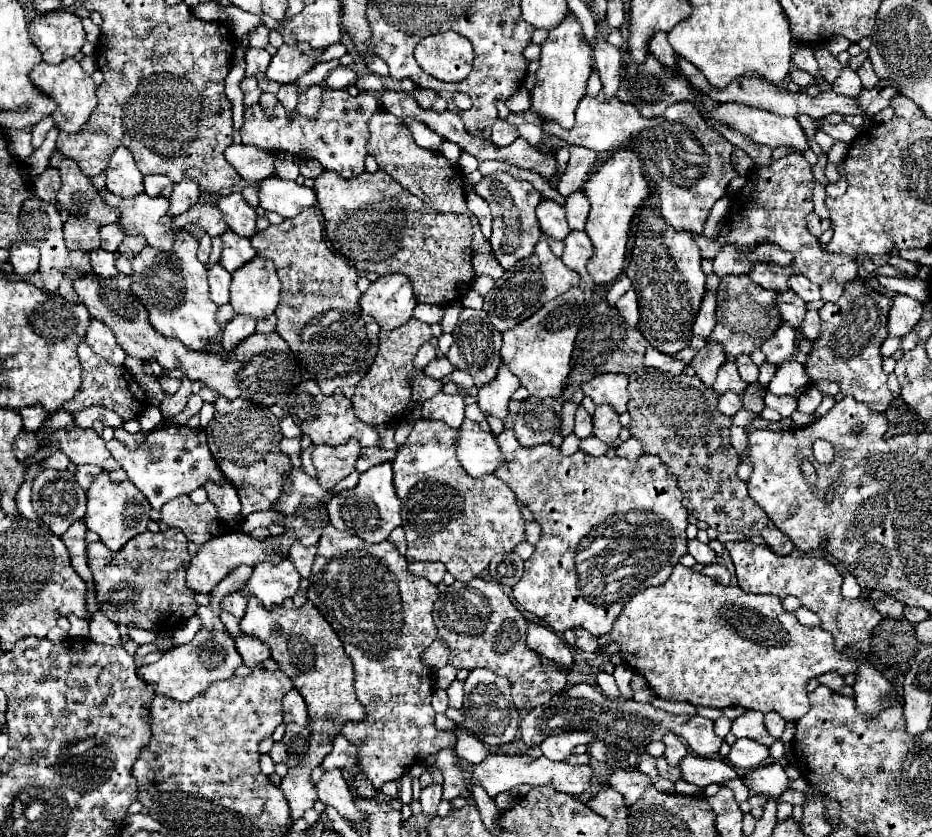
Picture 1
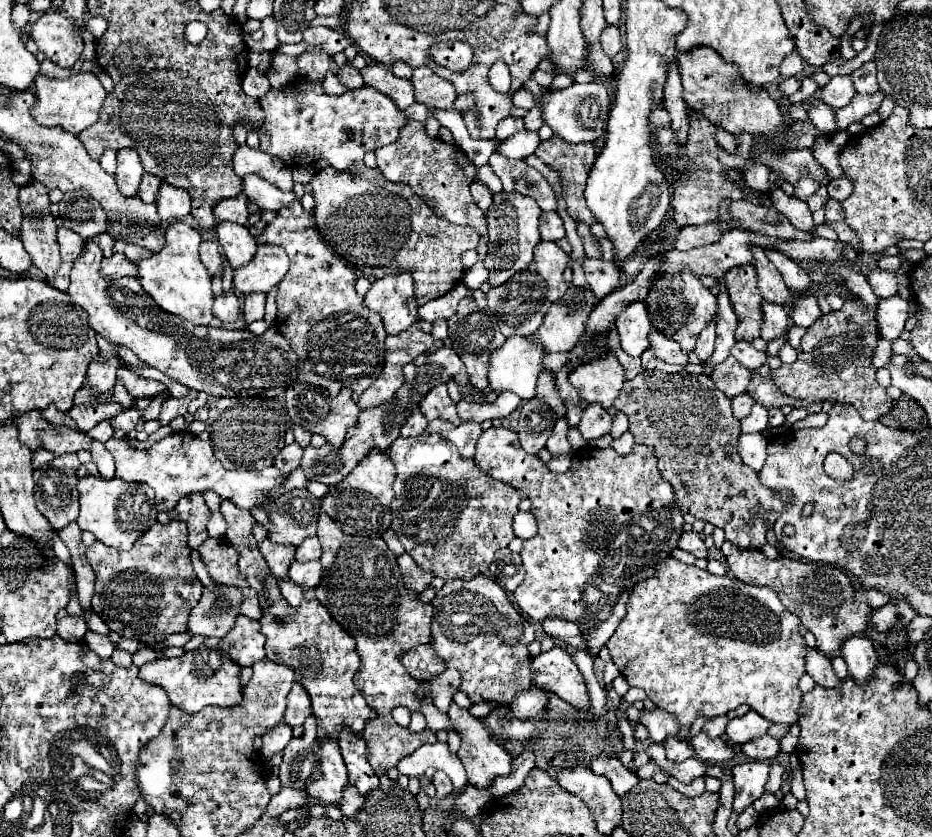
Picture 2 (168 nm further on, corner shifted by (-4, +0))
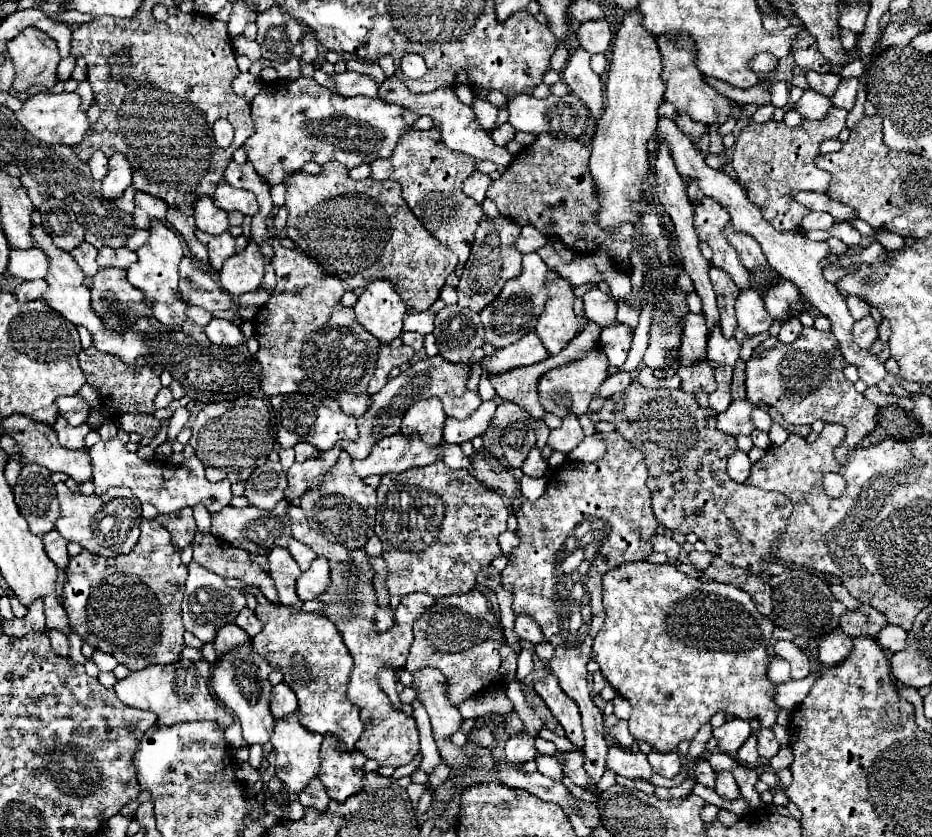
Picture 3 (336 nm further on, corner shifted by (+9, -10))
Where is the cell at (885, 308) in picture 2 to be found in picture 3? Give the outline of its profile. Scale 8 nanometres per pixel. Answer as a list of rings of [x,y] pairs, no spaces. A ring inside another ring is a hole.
[[[872,315],[856,321],[854,339],[856,339],[856,345],[864,349],[870,349],[874,345],[874,341],[878,339],[878,323],[872,319]]]

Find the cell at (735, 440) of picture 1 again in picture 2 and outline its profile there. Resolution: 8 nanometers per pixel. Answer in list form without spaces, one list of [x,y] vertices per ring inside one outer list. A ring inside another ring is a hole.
[[[743,433],[739,437],[739,455],[743,463],[755,471],[759,471],[765,465],[765,457],[767,457],[765,447],[767,447],[767,439],[761,433],[751,433],[751,435]]]

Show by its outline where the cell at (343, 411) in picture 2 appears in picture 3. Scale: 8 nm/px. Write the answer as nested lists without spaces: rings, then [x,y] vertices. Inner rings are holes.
[[[276,395],[270,397],[272,409],[278,419],[278,443],[286,447],[294,447],[300,441],[314,445],[318,451],[332,449],[342,439],[356,439],[358,427],[356,419],[346,415],[336,399],[320,399],[312,395]]]

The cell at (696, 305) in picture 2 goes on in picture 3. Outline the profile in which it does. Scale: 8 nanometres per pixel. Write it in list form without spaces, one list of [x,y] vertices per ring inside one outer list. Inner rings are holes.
[[[686,313],[682,317],[682,341],[680,341],[680,365],[694,363],[696,359],[706,357],[706,339],[708,327],[704,323],[702,313]]]

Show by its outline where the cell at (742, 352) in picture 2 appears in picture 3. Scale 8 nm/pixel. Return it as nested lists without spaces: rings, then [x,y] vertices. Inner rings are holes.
[[[720,329],[708,335],[708,351],[706,351],[708,361],[732,367],[740,359],[738,355],[740,355],[740,345],[736,339],[726,339]]]

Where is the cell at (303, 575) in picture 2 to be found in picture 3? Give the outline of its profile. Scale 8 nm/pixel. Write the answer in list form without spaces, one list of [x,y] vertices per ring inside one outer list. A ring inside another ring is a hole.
[[[316,557],[308,571],[296,579],[296,595],[300,601],[310,601],[328,589],[328,561]]]

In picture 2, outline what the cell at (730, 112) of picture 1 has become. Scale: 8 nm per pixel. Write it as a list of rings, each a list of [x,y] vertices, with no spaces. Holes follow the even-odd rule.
[[[695,47],[687,53],[679,53],[677,67],[683,83],[683,101],[703,113],[713,125],[723,125],[729,133],[749,131],[751,135],[775,137],[787,129],[787,123],[779,111],[779,105],[763,89],[755,89],[737,73],[737,65],[727,63],[711,47]]]

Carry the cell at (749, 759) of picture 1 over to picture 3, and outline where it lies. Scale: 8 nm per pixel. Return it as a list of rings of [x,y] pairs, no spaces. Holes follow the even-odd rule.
[[[752,735],[752,737],[738,749],[738,759],[740,759],[740,763],[744,763],[744,765],[752,765],[752,763],[756,763],[756,761],[760,759],[760,755],[758,755],[758,751],[756,751],[756,735]]]

